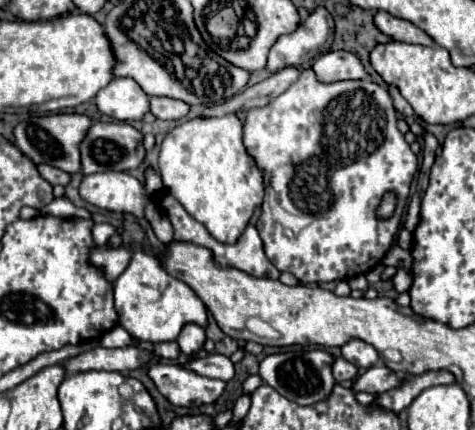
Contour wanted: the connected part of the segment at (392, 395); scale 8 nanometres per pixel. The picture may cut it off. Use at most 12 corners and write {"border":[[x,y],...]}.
{"border":[[448,370],[408,376],[400,388],[376,396],[376,404],[398,414],[422,390],[454,384]]}

